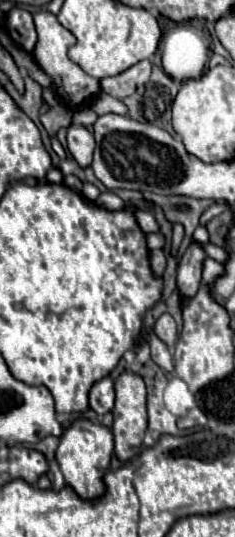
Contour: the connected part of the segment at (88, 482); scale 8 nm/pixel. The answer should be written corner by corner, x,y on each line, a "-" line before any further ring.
78,418
72,420
68,428
62,430
60,444
56,448
56,460
60,462
60,470
64,474
66,484
72,486
76,494
80,494
80,498
96,498
96,494
104,490
104,482
100,482
100,478
104,476
104,470
110,468
112,450
114,450
112,430
106,428
104,424

